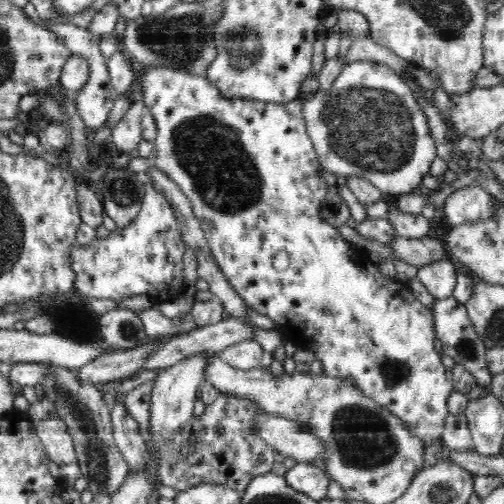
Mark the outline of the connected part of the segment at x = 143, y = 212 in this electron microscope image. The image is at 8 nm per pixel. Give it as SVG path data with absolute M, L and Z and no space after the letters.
M144 184L141 208L138 216L128 226L116 227L106 238L96 238L90 245L80 246L75 243L69 252L72 271L76 275L75 288L81 295L92 298L110 298L119 301L128 296L148 296L154 302L174 302L188 290L184 283L183 258L187 246L182 241L180 223L166 200L166 197L153 187Z

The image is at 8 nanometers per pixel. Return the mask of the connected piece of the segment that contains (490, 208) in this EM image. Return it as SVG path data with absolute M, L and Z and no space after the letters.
M477 183L455 190L443 206L443 212L452 227L488 220L496 212L492 195Z

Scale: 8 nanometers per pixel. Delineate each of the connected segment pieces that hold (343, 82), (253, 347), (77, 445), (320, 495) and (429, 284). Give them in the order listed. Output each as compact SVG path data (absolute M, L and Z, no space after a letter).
M350 62L343 67L338 78L327 91L320 91L303 100L307 134L318 156L336 156L350 162L342 168L323 168L326 172L342 176L357 176L376 185L388 194L408 194L422 190L422 178L429 173L437 157L436 145L412 89L402 76L374 62Z
M253 338L226 347L218 353L230 366L248 370L264 366L267 355Z
M55 364L42 365L48 367L48 374L40 382L40 385L44 387L44 398L56 404L55 412L68 428L68 434L73 440L77 463L82 471L81 476L89 484L87 490L93 495L102 492L112 497L122 487L131 471L116 446L111 411L102 398L100 387L89 382L81 382L77 378L78 368L70 370Z
M297 463L286 472L285 480L297 492L319 501L326 499L331 481L326 472L311 463Z
M450 258L437 261L432 265L421 267L416 278L430 291L435 298L450 298L457 283L457 276L462 268Z

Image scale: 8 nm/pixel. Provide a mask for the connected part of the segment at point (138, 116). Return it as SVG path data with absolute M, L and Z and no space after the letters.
M142 101L132 102L132 106L125 112L125 116L112 130L111 141L120 153L130 153L138 148L142 142L142 118L146 106Z

